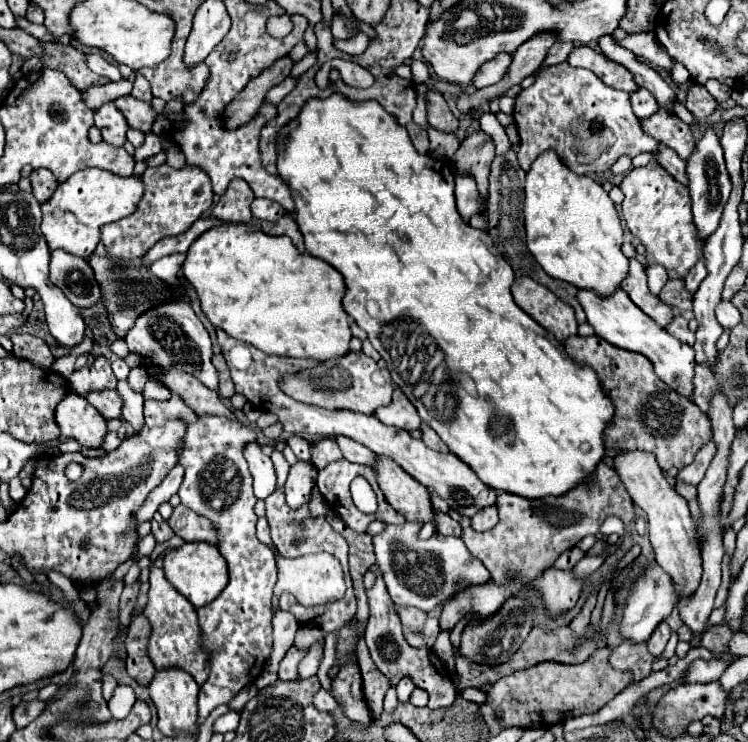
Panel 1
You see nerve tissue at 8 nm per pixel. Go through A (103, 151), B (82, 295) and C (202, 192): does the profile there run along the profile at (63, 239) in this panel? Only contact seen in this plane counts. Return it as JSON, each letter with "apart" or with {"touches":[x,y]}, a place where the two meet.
{"A":{"touches":[112,172]},"B":{"touches":[68,252]},"C":{"touches":[125,216]}}

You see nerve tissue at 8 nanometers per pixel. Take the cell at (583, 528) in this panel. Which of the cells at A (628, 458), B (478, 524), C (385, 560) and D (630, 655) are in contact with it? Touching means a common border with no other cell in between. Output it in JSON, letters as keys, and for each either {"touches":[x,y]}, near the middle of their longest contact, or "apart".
{"A":{"touches":[625,488]},"B":{"touches":[490,528]},"C":{"touches":[477,559]},"D":"apart"}

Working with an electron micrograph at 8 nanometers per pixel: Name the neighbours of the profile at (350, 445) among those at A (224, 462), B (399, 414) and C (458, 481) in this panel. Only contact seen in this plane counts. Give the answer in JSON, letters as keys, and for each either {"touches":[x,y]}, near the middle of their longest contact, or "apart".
{"A":"apart","B":"apart","C":{"touches":[356,441]}}

